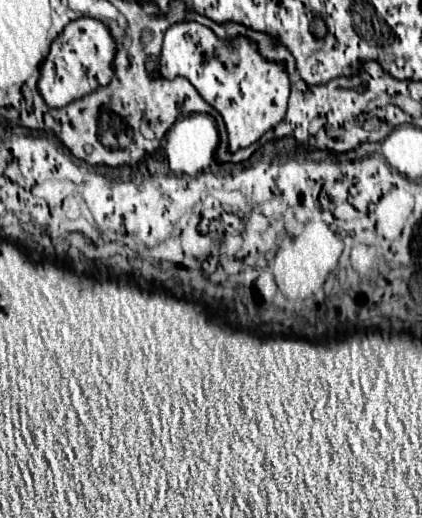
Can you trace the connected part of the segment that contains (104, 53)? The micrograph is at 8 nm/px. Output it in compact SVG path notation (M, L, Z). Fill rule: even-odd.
M79 18L69 22L63 32L53 40L49 54L41 62L41 76L37 82L39 94L45 104L51 108L67 106L71 100L93 92L97 86L107 84L113 76L113 58L115 58L115 40L111 40L111 32L107 26L95 18Z

